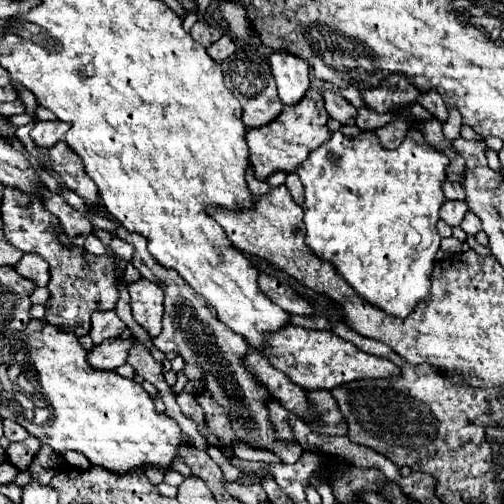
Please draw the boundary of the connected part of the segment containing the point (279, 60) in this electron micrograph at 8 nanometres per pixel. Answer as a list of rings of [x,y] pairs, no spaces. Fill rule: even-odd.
[[[272,52],[268,64],[272,68],[272,76],[276,80],[282,104],[296,104],[304,96],[306,88],[310,88],[306,60],[300,60],[290,52]]]

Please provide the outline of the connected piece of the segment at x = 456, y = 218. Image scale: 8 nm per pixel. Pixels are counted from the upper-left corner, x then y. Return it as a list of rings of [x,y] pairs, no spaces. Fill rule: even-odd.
[[[446,200],[440,208],[440,218],[448,224],[448,226],[458,226],[462,216],[468,212],[468,206],[464,200]]]

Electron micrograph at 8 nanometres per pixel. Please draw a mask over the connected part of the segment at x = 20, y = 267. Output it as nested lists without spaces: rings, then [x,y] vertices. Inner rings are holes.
[[[24,254],[22,260],[14,266],[14,270],[22,276],[26,276],[28,280],[32,280],[36,286],[46,286],[48,280],[50,280],[50,274],[48,274],[48,264],[44,262],[42,256],[38,254]]]

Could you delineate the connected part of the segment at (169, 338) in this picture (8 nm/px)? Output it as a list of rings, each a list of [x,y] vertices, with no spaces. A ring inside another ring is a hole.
[[[118,226],[114,234],[118,238],[122,238],[124,242],[134,246],[132,264],[142,274],[142,278],[146,278],[150,282],[156,282],[164,290],[164,330],[158,338],[152,340],[154,346],[158,350],[162,350],[164,354],[166,352],[176,352],[184,358],[184,362],[196,364],[206,372],[204,388],[210,392],[212,400],[218,406],[222,406],[224,410],[230,412],[232,430],[234,430],[236,436],[240,436],[240,440],[244,444],[248,444],[252,448],[270,450],[272,454],[276,454],[284,462],[296,462],[302,456],[302,446],[296,440],[278,438],[276,428],[270,422],[268,406],[266,406],[266,400],[270,398],[270,392],[244,366],[242,358],[250,350],[248,342],[240,334],[234,334],[226,324],[220,324],[220,320],[216,318],[214,308],[210,304],[206,304],[206,300],[202,300],[202,296],[198,296],[186,284],[186,280],[182,280],[176,272],[164,268],[162,264],[158,264],[158,260],[154,260],[154,256],[150,256],[144,236],[128,232],[122,226]],[[204,338],[206,338],[206,350],[200,350],[202,344],[204,344]]]

